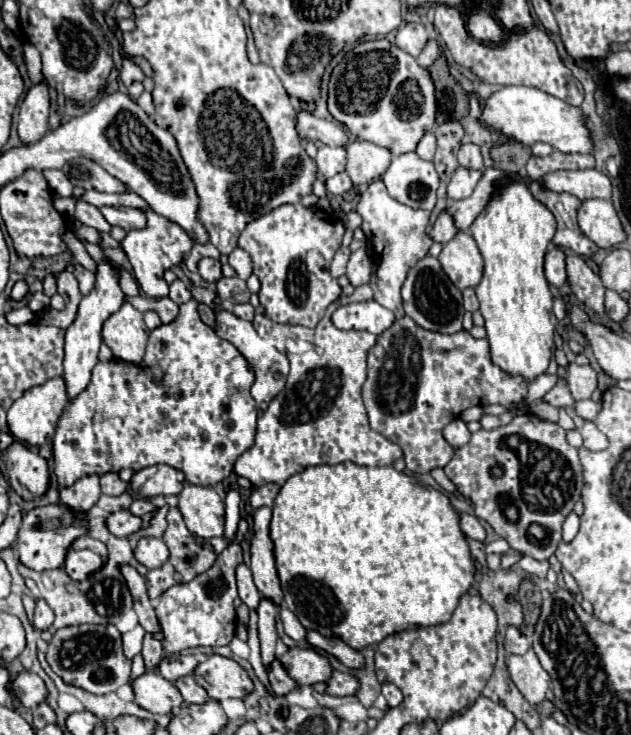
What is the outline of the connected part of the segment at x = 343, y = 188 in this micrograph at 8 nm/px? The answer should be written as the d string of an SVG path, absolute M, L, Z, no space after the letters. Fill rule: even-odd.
M340 172L340 174L326 180L326 190L330 194L334 194L334 196L342 196L352 188L354 188L354 184L352 184L352 180L350 180L350 176L346 172Z

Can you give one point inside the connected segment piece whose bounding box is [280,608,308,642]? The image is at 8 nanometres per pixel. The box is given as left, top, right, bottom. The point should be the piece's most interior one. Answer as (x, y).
(292, 627)

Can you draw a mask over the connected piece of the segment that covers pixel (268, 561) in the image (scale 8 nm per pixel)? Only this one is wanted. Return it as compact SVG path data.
M262 506L254 512L252 518L252 564L250 570L254 574L254 584L260 590L260 594L268 600L272 600L276 606L282 604L282 588L274 566L274 554L272 554L272 540L268 536L268 524L272 518L272 508Z

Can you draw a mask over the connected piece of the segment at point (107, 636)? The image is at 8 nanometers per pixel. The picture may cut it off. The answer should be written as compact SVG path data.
M82 624L60 628L48 642L46 662L70 686L92 694L108 694L130 682L130 660L122 652L120 632L112 624Z

